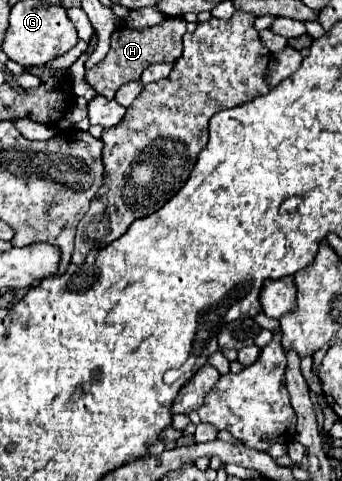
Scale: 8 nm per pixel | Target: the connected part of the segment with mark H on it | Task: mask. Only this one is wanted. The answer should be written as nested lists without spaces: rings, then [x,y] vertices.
[[[168,18],[162,24],[146,30],[130,30],[118,26],[118,30],[112,34],[112,44],[110,52],[106,58],[96,64],[94,68],[86,70],[86,80],[88,84],[104,98],[112,100],[114,94],[118,92],[120,86],[126,82],[134,82],[140,78],[140,74],[156,62],[174,62],[182,54],[182,36],[186,32],[186,22],[184,18]]]

